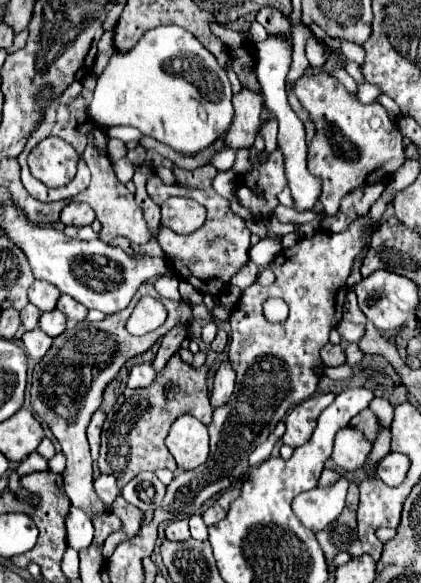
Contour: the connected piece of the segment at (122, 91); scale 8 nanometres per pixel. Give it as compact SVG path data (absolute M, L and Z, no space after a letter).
M156 26L148 30L132 50L116 52L104 72L98 76L94 98L88 104L88 114L104 130L110 126L134 126L144 136L156 138L174 150L194 154L202 148L208 148L218 136L222 136L234 116L232 108L232 90L224 68L216 58L184 28L180 26Z

